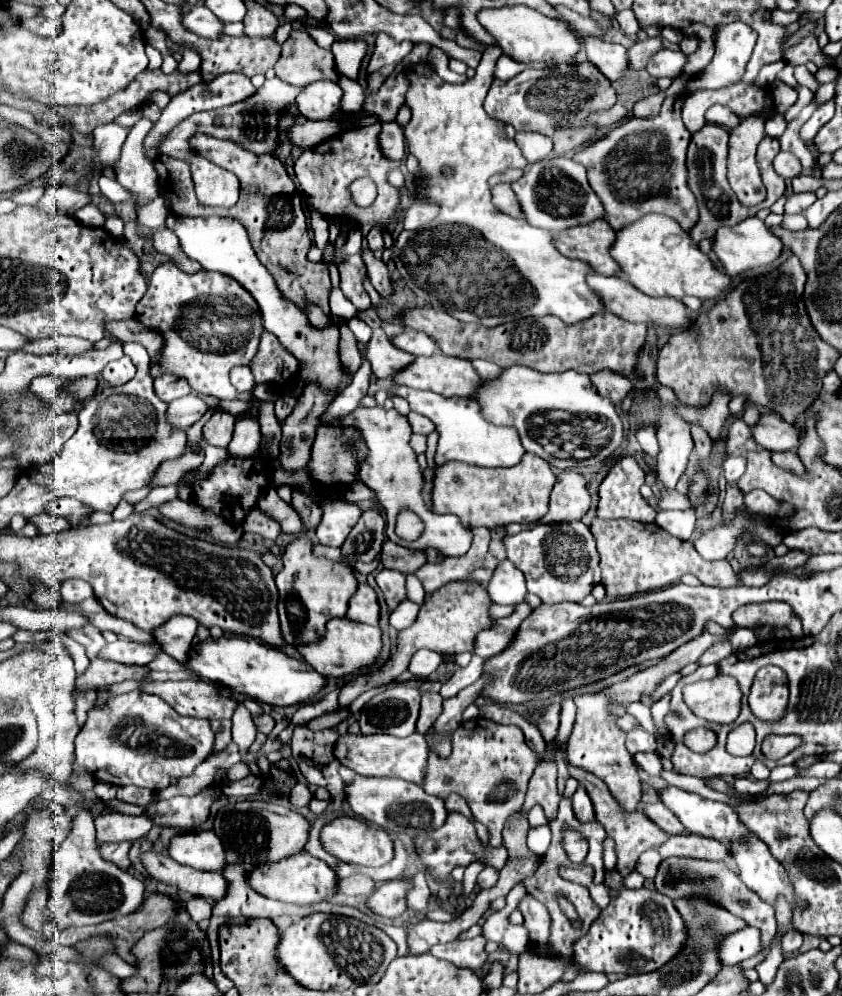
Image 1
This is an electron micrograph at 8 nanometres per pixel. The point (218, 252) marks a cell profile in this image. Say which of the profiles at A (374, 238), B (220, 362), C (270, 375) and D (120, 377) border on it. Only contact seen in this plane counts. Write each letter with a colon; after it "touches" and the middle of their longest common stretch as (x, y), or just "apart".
A: apart
B: touches (242, 288)
C: touches (281, 344)
D: apart

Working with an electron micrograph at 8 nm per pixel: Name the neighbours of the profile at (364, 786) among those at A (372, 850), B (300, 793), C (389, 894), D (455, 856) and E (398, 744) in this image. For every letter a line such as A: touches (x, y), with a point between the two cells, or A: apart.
A: touches (375, 825)
B: apart
C: apart
D: touches (435, 829)
E: touches (389, 777)

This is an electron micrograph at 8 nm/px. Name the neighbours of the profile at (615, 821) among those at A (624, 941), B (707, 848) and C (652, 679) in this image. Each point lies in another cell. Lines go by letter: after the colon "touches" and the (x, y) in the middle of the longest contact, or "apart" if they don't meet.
A: touches (619, 873)
B: touches (663, 842)
C: touches (607, 785)

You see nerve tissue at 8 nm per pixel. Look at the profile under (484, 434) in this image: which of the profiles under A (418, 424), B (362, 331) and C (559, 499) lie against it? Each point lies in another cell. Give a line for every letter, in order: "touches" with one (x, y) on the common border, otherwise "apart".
A: touches (425, 416)
B: apart
C: apart

